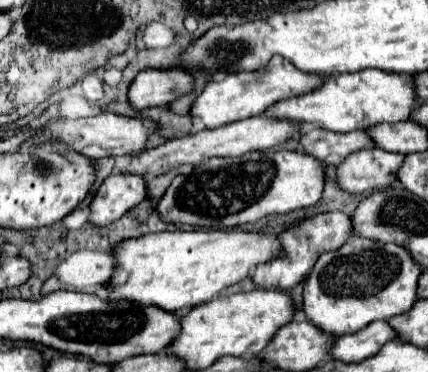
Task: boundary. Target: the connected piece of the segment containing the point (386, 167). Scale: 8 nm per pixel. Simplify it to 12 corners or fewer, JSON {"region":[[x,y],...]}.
{"region":[[380,148],[352,152],[336,186],[362,194],[396,180],[404,156]]}

